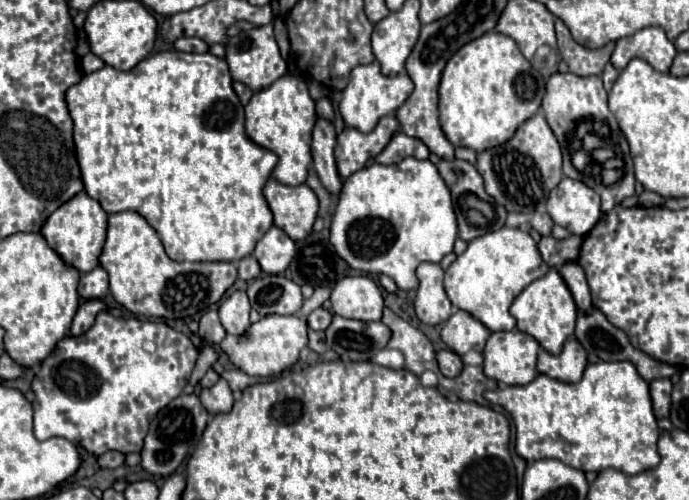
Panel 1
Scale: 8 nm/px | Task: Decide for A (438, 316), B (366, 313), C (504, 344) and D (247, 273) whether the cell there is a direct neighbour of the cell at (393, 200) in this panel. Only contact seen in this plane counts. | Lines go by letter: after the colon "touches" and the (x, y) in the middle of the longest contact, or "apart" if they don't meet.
A: touches (416, 270)
B: touches (364, 273)
C: apart
D: apart

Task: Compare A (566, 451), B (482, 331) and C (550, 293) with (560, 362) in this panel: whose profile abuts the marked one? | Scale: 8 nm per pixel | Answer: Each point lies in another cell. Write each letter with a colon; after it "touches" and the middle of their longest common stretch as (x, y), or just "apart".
A: touches (564, 381)
B: apart
C: touches (561, 349)

